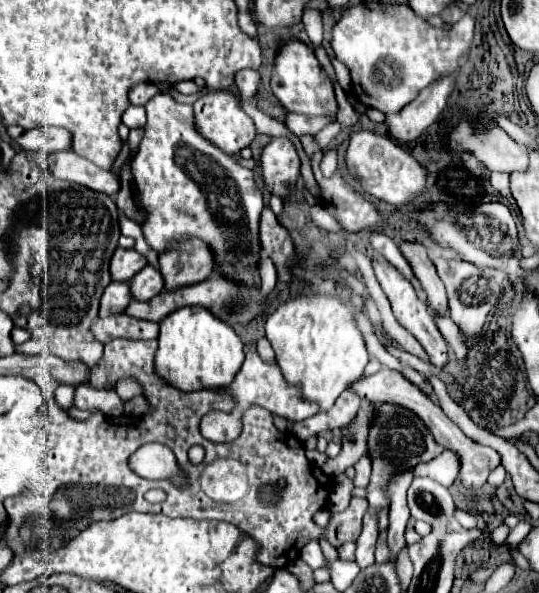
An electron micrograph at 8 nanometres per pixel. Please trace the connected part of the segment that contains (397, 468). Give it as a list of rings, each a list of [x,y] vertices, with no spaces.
[[[384,402],[374,408],[370,432],[368,432],[368,450],[366,456],[372,462],[372,478],[366,488],[366,500],[370,502],[370,508],[364,516],[364,526],[362,534],[356,540],[356,562],[360,568],[366,568],[374,562],[374,544],[378,538],[378,516],[382,510],[390,508],[390,498],[388,498],[388,484],[402,472],[412,470],[420,462],[428,462],[442,454],[444,448],[436,444],[434,436],[428,432],[426,424],[408,408],[398,408],[396,404]]]

